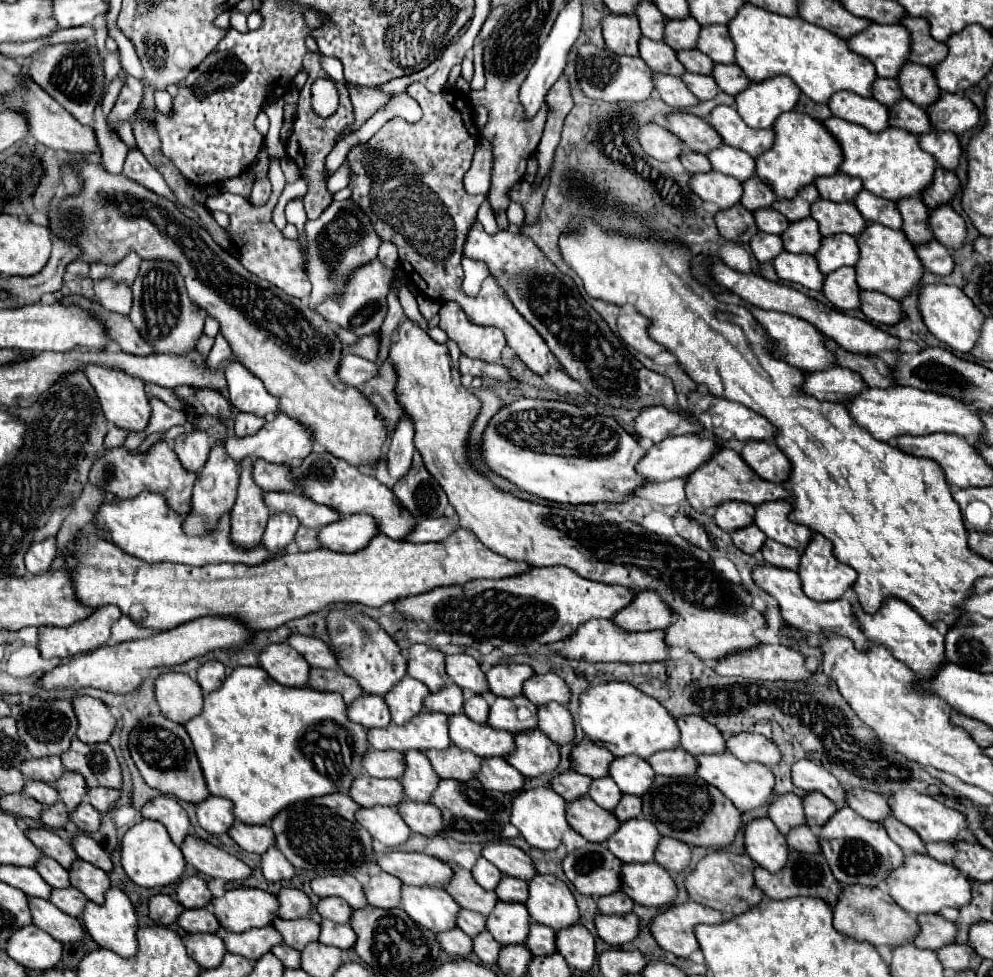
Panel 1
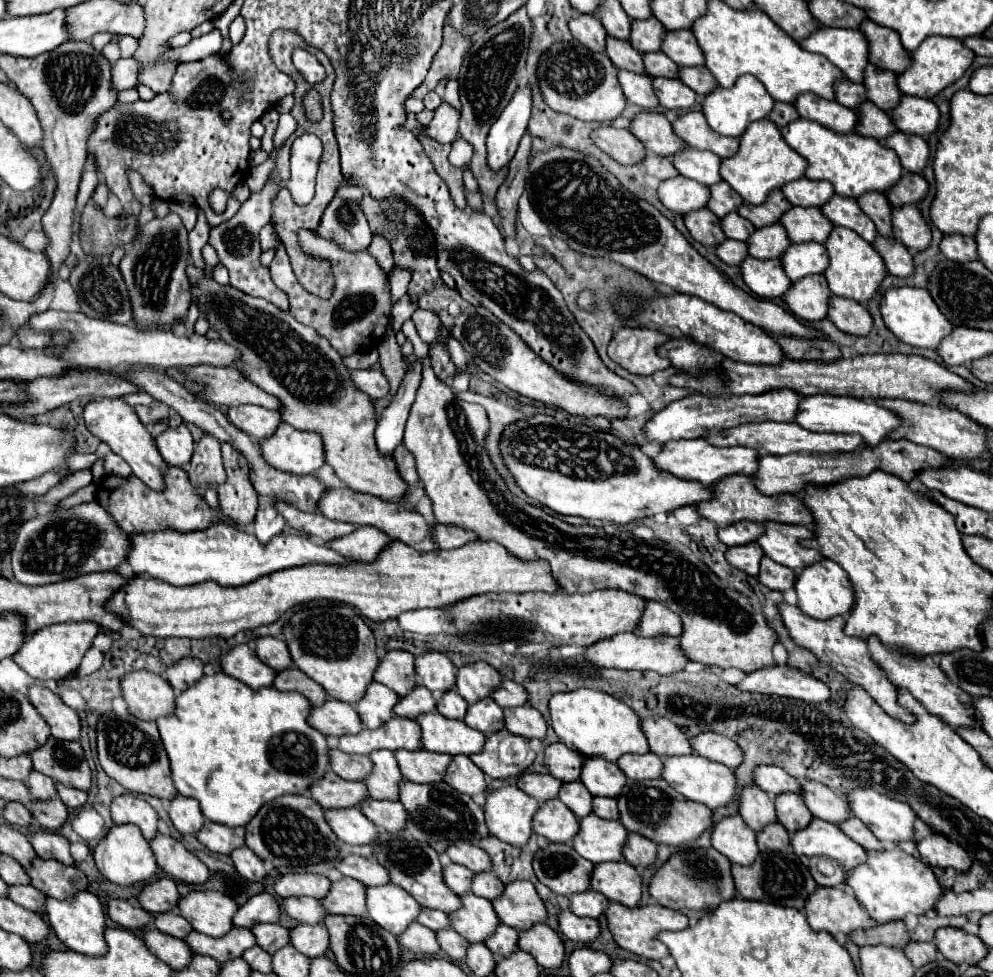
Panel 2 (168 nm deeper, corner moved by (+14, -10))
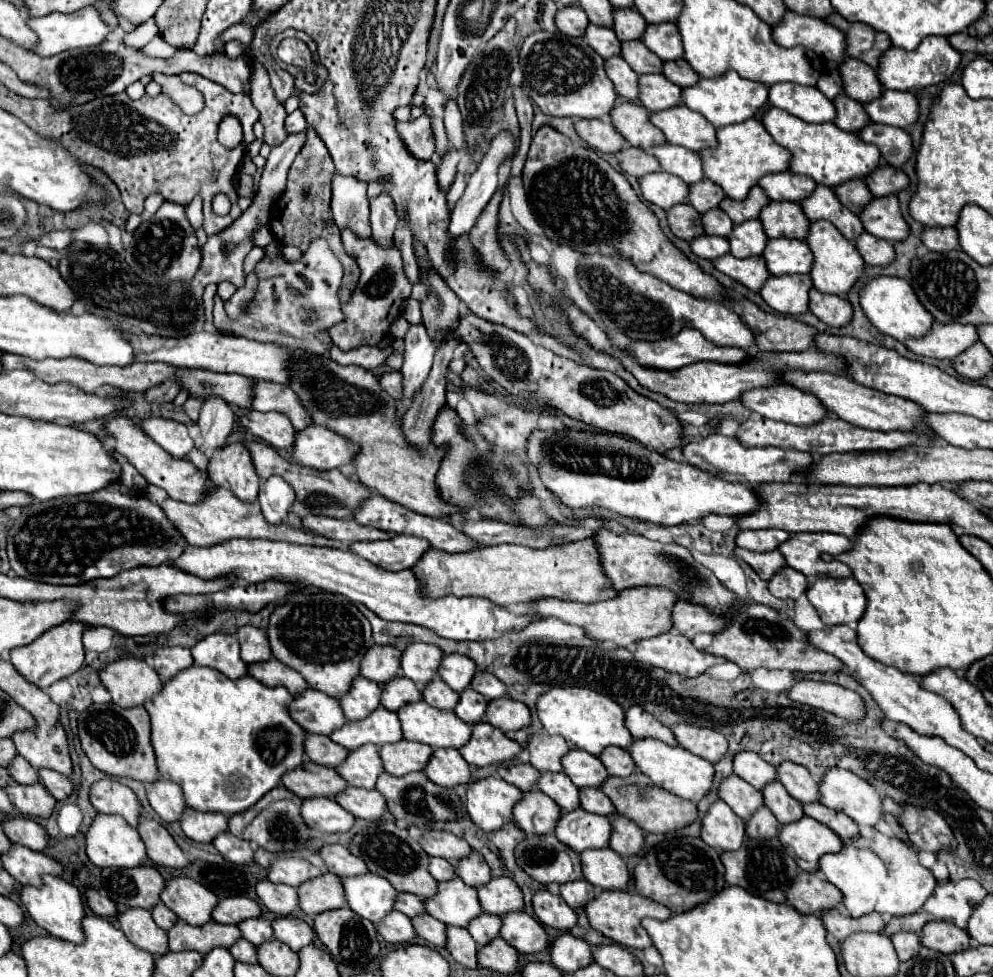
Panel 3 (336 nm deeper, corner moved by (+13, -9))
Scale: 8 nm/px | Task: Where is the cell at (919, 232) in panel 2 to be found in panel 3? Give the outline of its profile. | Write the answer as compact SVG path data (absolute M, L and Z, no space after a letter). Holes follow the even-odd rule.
M895 195L873 197L865 209L861 209L859 219L867 233L885 241L903 241L909 235L909 227L899 211Z

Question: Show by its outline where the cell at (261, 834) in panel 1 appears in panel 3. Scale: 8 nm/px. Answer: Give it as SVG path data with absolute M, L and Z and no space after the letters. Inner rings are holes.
M185 807L181 815L183 833L199 843L211 843L217 833L227 831L227 817L221 813L203 813L197 809Z

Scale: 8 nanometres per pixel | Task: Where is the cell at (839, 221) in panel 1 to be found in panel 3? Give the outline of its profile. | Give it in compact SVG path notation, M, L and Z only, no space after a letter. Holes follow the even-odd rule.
M771 201L761 209L759 221L767 237L803 239L805 233L809 233L809 219L797 203L789 201Z

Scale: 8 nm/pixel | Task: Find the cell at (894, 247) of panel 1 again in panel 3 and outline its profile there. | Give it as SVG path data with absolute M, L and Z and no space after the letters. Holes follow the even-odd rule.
M813 221L809 225L809 233L805 237L805 243L809 245L813 253L813 267L809 271L813 287L819 289L821 293L833 293L839 297L845 297L847 291L853 287L853 283L861 277L865 261L861 255L857 255L855 245L851 241L845 241L829 221Z

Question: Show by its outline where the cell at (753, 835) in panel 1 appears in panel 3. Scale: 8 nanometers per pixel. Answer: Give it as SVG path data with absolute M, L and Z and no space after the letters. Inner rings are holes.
M717 799L701 821L701 839L717 851L733 851L745 839L745 823L725 801Z

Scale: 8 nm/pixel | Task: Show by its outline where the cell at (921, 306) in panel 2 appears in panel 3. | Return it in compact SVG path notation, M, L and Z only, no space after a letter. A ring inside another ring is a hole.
M877 275L873 279L869 279L861 291L859 291L859 303L861 309L865 313L865 317L885 335L895 337L897 341L905 341L905 339L917 339L923 337L931 323L933 317L929 317L929 311L917 301L909 281L901 279L901 277L887 277L887 275Z

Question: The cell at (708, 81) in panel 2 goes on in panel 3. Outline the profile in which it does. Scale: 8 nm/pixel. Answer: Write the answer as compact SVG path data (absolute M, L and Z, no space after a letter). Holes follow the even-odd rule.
M683 59L665 61L663 63L663 75L679 87L689 87L689 85L697 83L697 79L699 79L697 73L693 73L693 69L689 69L689 65L685 65Z

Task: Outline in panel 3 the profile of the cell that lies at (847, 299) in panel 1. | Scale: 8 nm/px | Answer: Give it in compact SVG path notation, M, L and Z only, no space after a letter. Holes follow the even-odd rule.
M779 275L767 279L759 291L763 301L787 315L799 315L809 309L809 289L813 283L809 281L809 275Z

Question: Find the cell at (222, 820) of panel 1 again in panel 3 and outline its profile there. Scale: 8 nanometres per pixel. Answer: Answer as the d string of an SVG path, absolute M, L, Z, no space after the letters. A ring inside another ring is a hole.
M157 779L147 785L147 799L149 805L155 809L155 813L167 821L179 821L183 809L185 809L185 799L181 799L181 789L173 785L173 781Z

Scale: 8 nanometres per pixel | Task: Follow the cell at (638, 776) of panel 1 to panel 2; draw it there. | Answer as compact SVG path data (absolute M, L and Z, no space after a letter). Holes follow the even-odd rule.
M586 758L582 770L582 784L586 784L592 796L618 798L626 782L626 774L614 762L608 762L604 758Z

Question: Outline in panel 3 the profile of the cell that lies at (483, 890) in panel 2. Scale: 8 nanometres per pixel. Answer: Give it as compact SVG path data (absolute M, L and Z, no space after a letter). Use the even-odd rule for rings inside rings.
M471 851L471 855L457 861L455 863L455 873L457 873L459 879L463 879L471 887L485 885L491 879L489 865L485 863L481 853L477 853L477 851Z

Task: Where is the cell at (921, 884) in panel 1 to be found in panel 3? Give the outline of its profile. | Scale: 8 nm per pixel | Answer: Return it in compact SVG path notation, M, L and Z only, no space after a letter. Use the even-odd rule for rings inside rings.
M875 833L871 839L863 835L845 839L839 853L829 853L819 859L819 871L841 891L841 903L851 917L861 917L873 911L891 917L917 913L937 885L931 871L919 865L917 853L907 843L881 833Z

